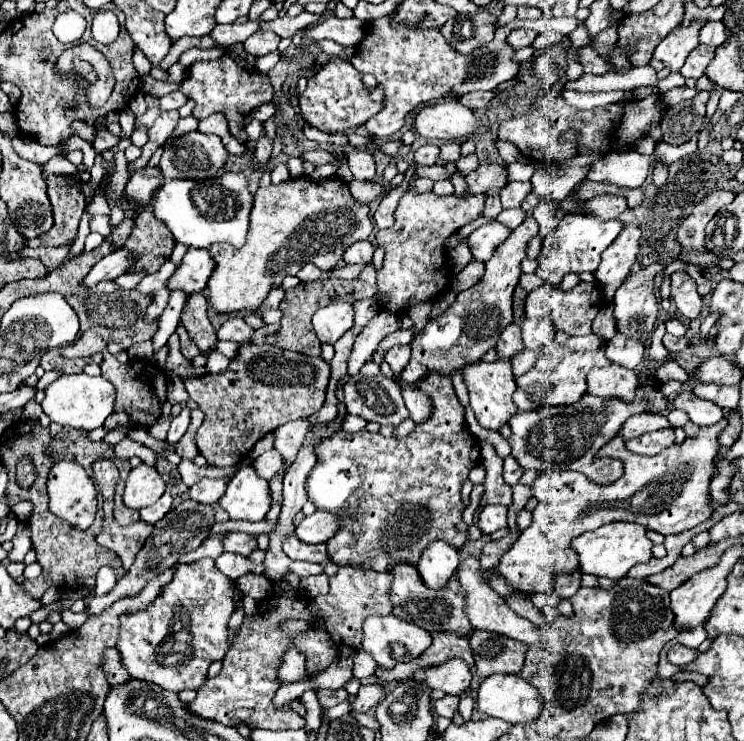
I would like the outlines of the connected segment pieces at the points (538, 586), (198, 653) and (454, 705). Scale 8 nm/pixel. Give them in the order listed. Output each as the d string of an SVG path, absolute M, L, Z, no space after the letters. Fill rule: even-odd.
M726 419L716 425L700 429L694 439L686 439L682 445L672 445L654 457L642 457L628 451L620 437L608 441L596 457L622 455L624 475L610 485L594 485L586 475L576 471L546 471L534 481L534 495L538 507L528 529L520 533L516 543L500 559L496 571L504 575L516 591L526 595L548 593L554 589L554 579L578 569L578 557L570 547L572 539L594 531L600 525L612 521L632 521L662 535L682 533L698 523L706 521L712 513L712 505L706 501L712 473L712 459L718 451L718 433L724 429Z
M200 559L198 563L186 563L174 571L174 579L170 587L146 611L120 615L120 635L118 635L118 651L122 657L122 665L130 673L132 679L142 679L156 683L168 691L184 691L184 689L200 689L208 679L208 667L216 659L224 659L228 651L228 621L234 613L232 603L232 583L226 575L222 575L214 563L214 559Z
M444 695L442 699L434 701L434 713L436 715L452 719L452 715L456 713L456 709L458 709L458 699L452 697L452 695Z

